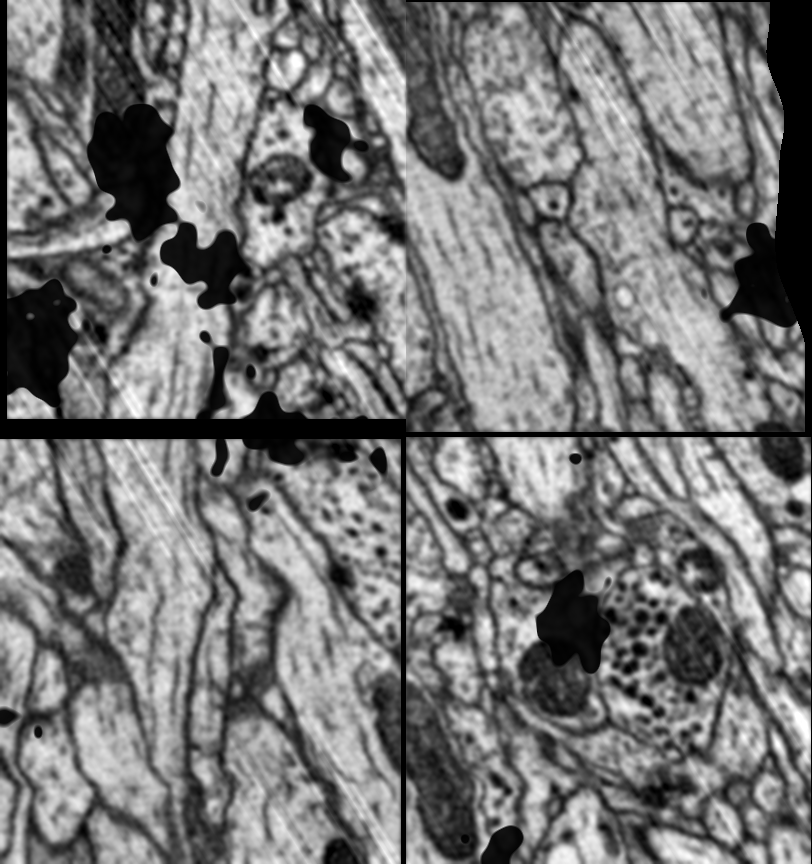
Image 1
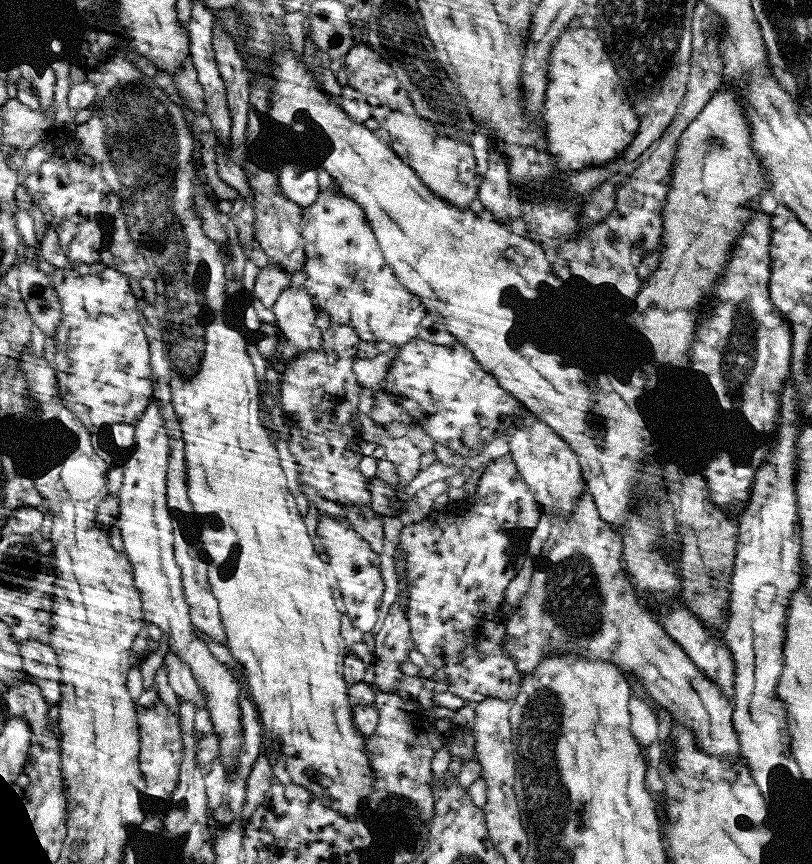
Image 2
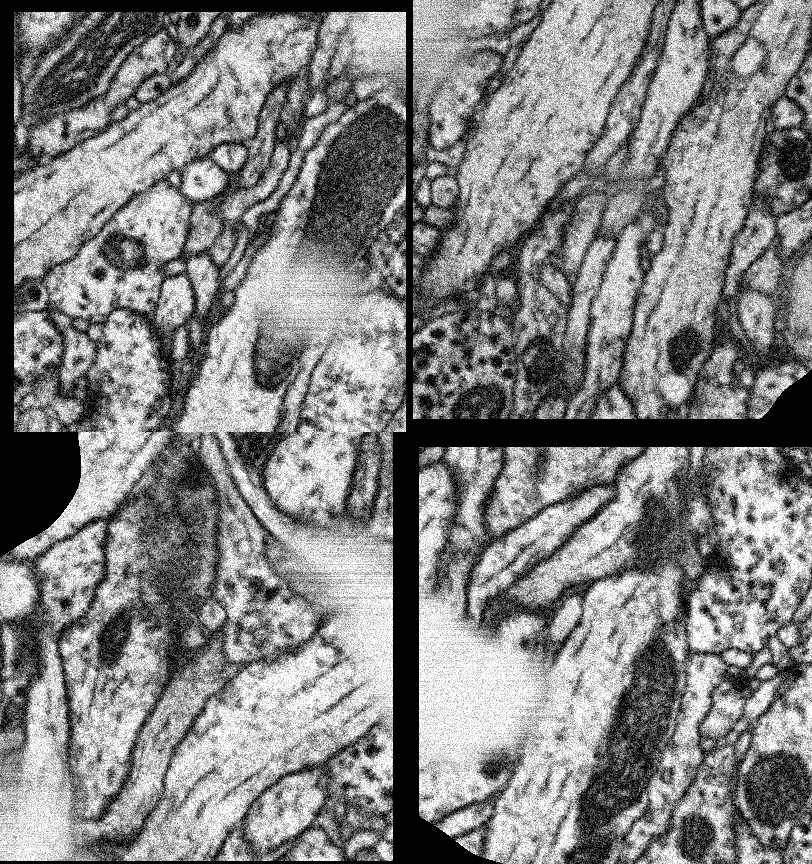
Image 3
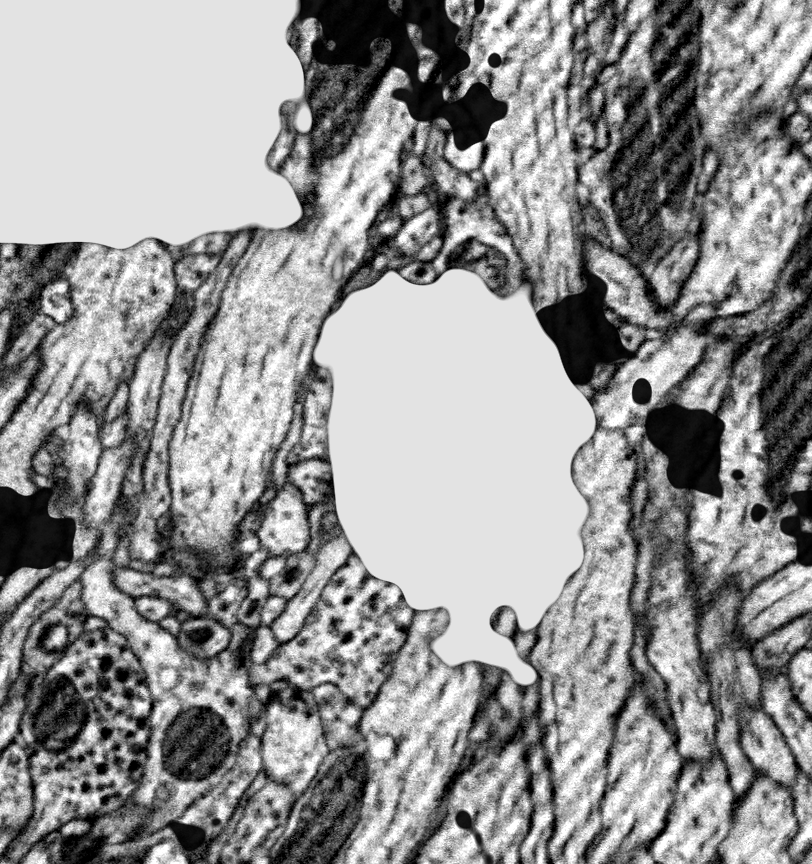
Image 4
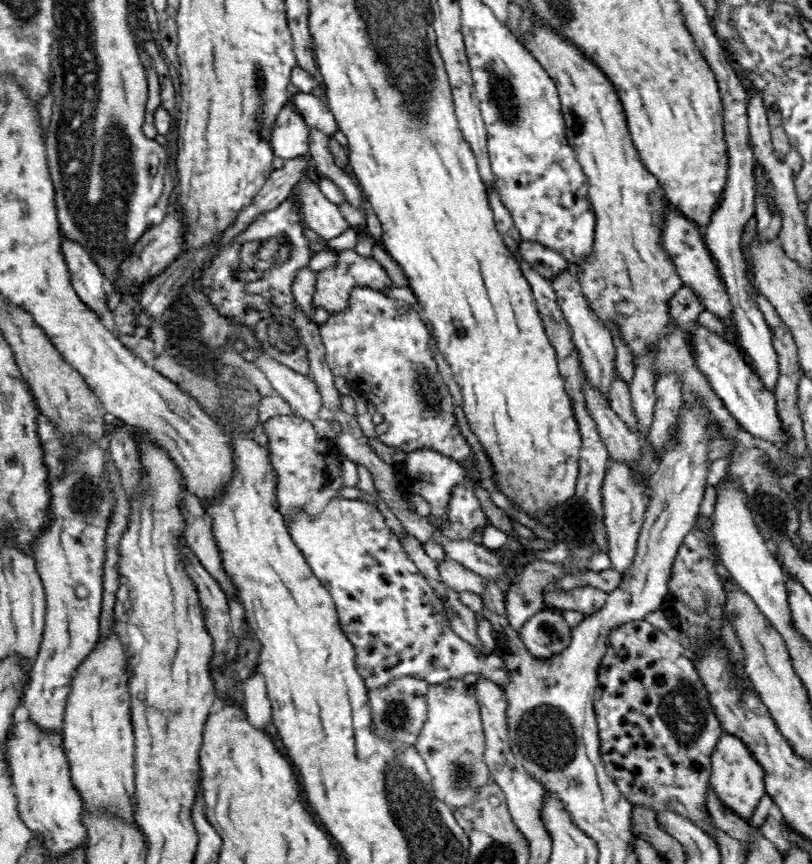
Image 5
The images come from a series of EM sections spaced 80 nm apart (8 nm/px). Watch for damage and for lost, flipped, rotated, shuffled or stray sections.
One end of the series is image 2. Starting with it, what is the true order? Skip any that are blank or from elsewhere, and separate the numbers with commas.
2, 3, 1, 4, 5

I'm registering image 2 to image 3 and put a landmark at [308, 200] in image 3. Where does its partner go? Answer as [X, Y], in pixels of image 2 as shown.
[184, 180]

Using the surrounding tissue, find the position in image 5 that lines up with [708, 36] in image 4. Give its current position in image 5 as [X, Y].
[42, 22]

